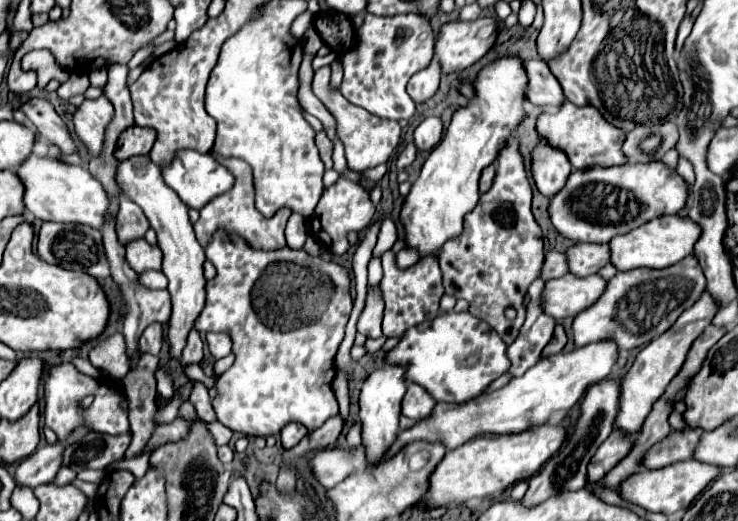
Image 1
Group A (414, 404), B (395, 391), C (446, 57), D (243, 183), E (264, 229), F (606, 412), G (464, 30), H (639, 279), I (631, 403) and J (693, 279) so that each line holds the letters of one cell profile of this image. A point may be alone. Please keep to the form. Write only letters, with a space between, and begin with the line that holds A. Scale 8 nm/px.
A
B
C G
D E
F
H J
I

